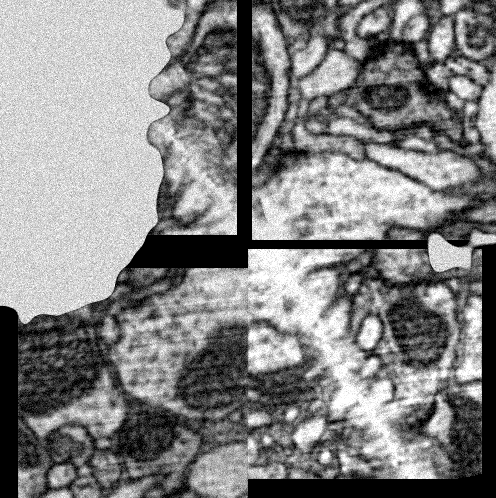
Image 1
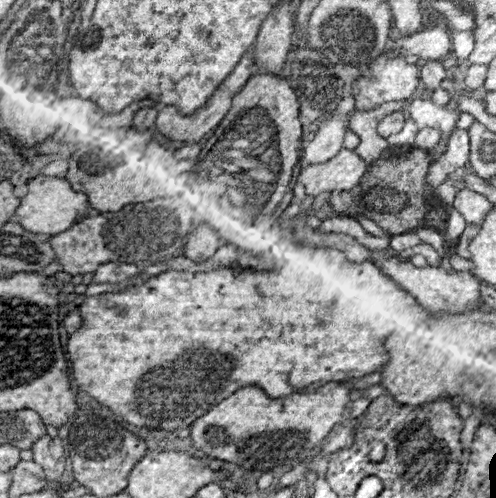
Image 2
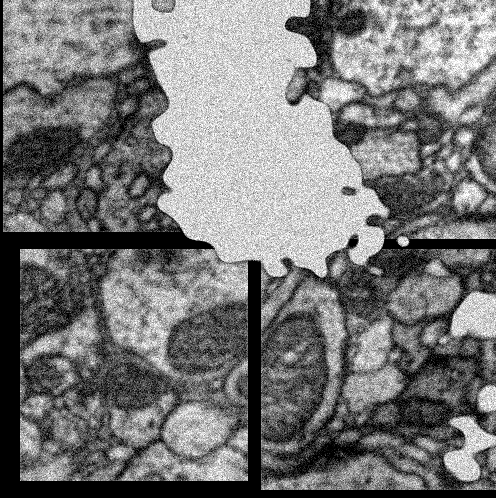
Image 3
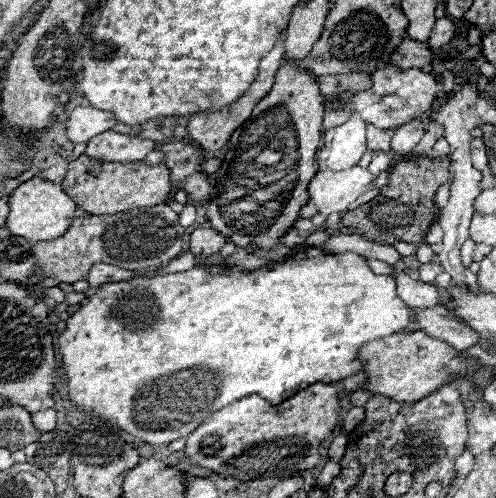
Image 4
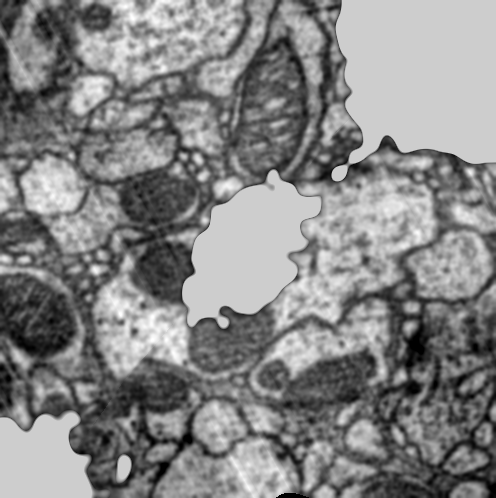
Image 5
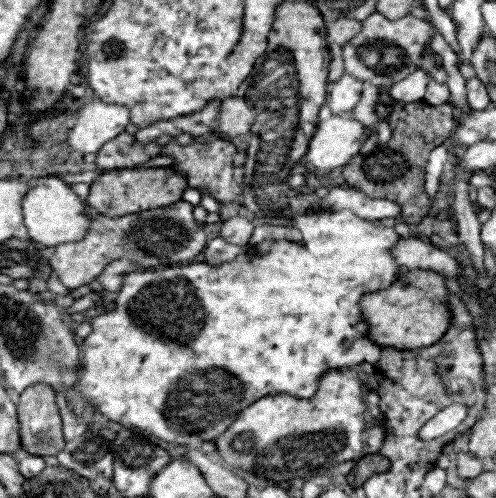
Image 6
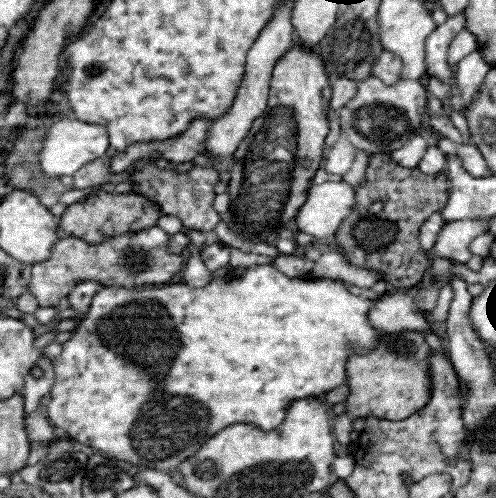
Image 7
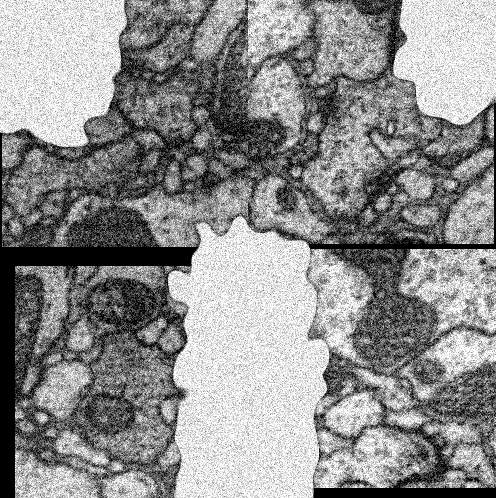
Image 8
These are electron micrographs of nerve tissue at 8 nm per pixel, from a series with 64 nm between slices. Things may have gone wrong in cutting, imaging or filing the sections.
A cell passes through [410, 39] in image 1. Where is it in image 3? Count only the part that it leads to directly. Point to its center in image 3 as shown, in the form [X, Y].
[471, 347]

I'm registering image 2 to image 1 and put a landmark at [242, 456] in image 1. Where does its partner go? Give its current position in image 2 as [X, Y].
[188, 468]

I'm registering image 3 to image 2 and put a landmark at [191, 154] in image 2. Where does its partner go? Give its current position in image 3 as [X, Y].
[474, 116]

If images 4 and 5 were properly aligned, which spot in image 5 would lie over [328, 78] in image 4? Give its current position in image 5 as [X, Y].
[324, 16]

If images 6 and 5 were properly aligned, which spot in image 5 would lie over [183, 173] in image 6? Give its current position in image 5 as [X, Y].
[172, 134]

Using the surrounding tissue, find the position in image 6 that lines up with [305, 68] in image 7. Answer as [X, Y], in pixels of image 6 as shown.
[303, 4]

